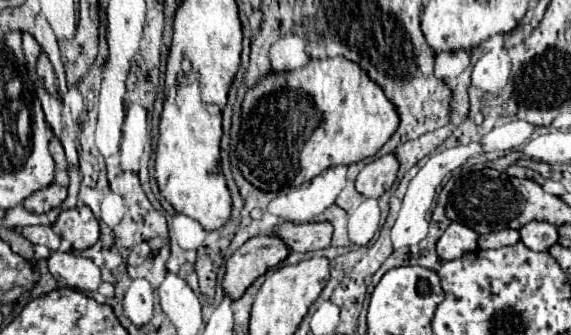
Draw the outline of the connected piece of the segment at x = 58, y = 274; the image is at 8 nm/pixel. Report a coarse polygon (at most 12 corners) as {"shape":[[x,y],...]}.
{"shape":[[68,252],[48,258],[58,284],[94,292],[102,272],[92,260]]}

